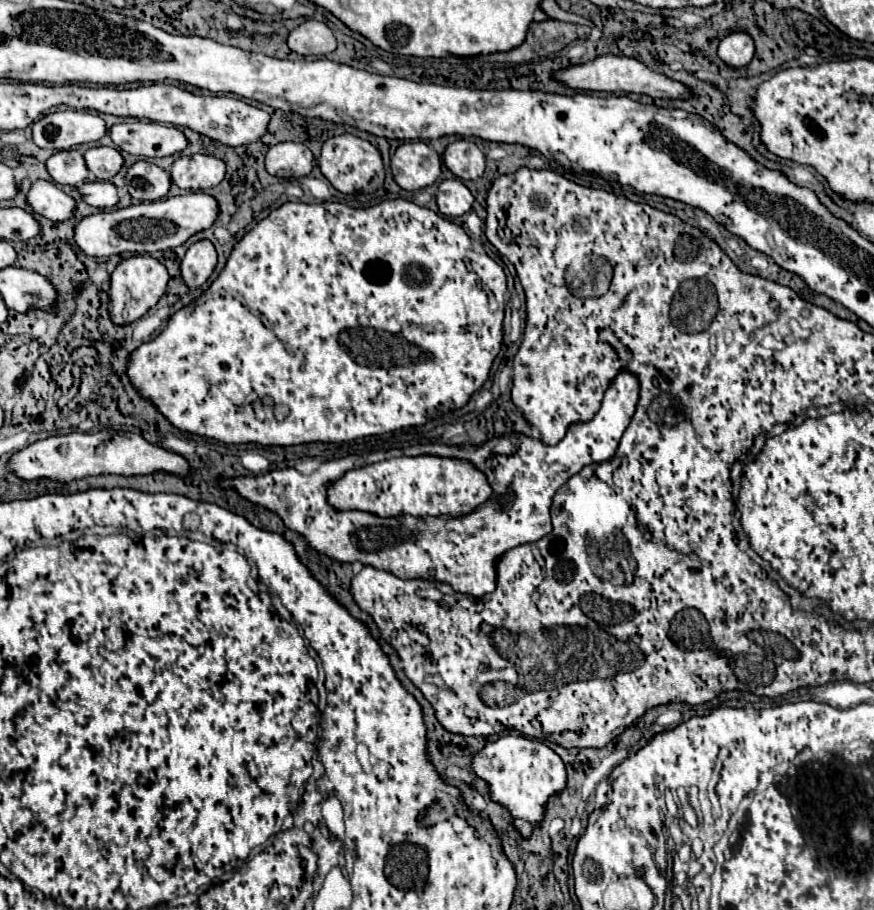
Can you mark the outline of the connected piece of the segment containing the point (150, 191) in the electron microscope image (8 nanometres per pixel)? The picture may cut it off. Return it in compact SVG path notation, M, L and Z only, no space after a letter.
M137 160L125 172L125 190L135 200L161 200L167 196L169 186L171 174L147 160Z

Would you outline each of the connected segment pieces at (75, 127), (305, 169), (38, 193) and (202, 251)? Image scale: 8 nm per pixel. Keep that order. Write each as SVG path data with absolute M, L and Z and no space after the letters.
M83 110L47 114L37 120L31 130L33 142L45 150L69 150L77 144L95 142L107 132L105 122L97 114Z
M279 142L265 156L267 172L283 178L305 178L313 168L313 154L305 144Z
M35 180L31 184L27 194L27 204L33 208L35 214L41 214L53 222L67 220L69 216L73 216L75 210L73 198L47 180Z
M209 240L191 244L185 258L181 260L181 274L189 288L199 288L213 272L217 264L217 250Z

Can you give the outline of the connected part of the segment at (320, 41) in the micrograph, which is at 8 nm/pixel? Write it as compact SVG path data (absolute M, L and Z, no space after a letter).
M305 20L299 24L287 40L289 48L301 56L325 56L337 48L337 40L331 28L317 20Z

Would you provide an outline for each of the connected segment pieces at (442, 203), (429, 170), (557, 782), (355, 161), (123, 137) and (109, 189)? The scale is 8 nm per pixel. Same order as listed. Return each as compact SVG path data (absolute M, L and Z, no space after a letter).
M443 180L437 190L437 206L443 216L463 216L471 210L473 204L473 194L461 180Z
M405 142L391 158L391 172L403 190L421 190L439 178L441 158L425 142Z
M509 734L485 744L473 756L471 768L477 778L487 782L491 800L507 810L511 816L511 826L521 834L521 838L529 838L531 832L541 826L547 800L567 786L563 760L547 744L523 736Z
M341 134L341 136L327 138L323 142L319 168L321 168L323 176L343 194L375 192L377 188L383 186L383 180L385 180L385 168L383 168L379 150L371 142L367 142L359 136L353 136L353 134Z
M144 119L115 124L109 136L119 150L143 158L171 156L187 146L187 138L179 128Z
M83 182L77 186L81 198L95 208L113 208L119 200L117 188L111 182Z

